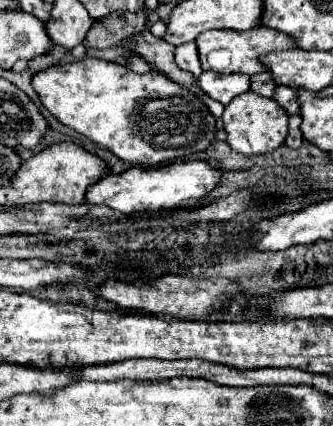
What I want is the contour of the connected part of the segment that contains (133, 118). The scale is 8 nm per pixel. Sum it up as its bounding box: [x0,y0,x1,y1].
[33,59,215,167]

